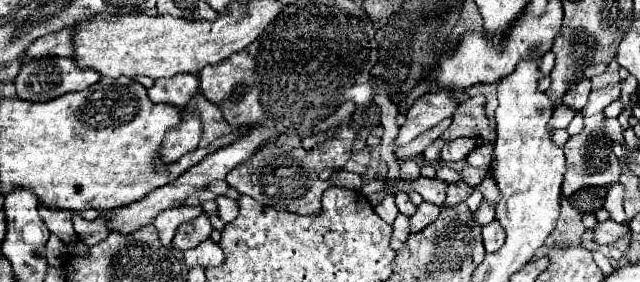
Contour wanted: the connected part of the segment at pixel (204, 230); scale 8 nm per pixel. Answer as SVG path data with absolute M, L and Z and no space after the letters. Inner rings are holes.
M201 215L201 217L193 219L193 221L187 221L187 223L179 225L177 235L173 239L173 247L179 249L179 251L193 249L201 241L209 239L209 233L211 233L211 223L209 223L207 217Z

